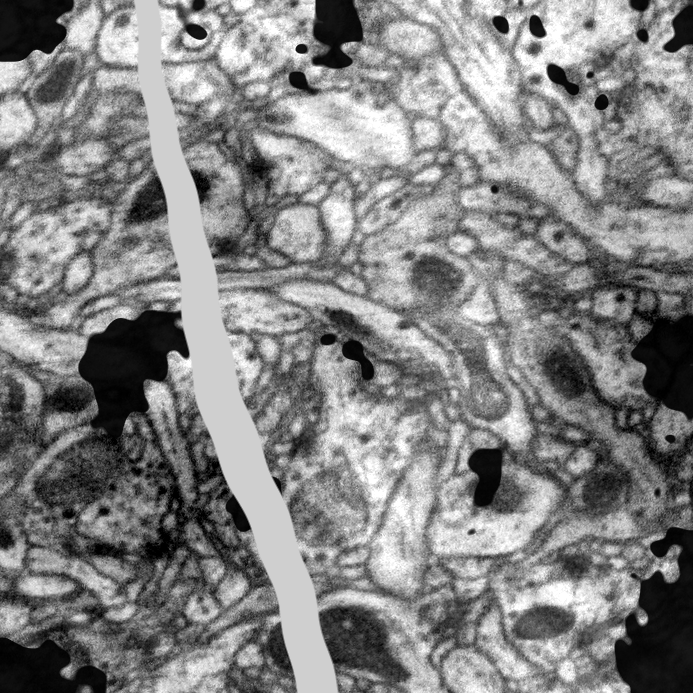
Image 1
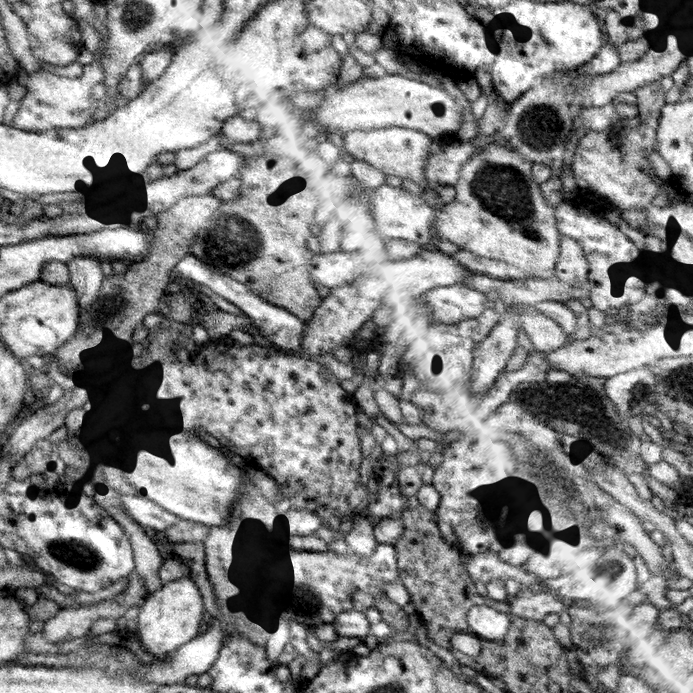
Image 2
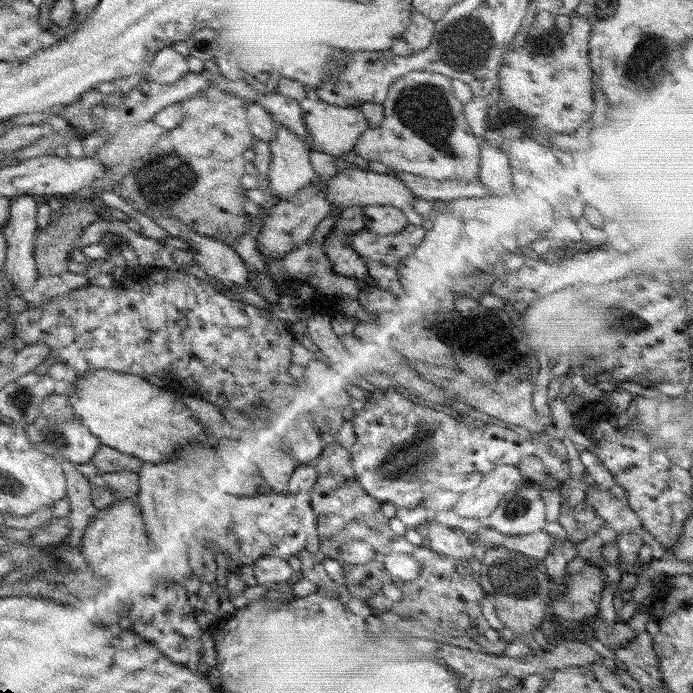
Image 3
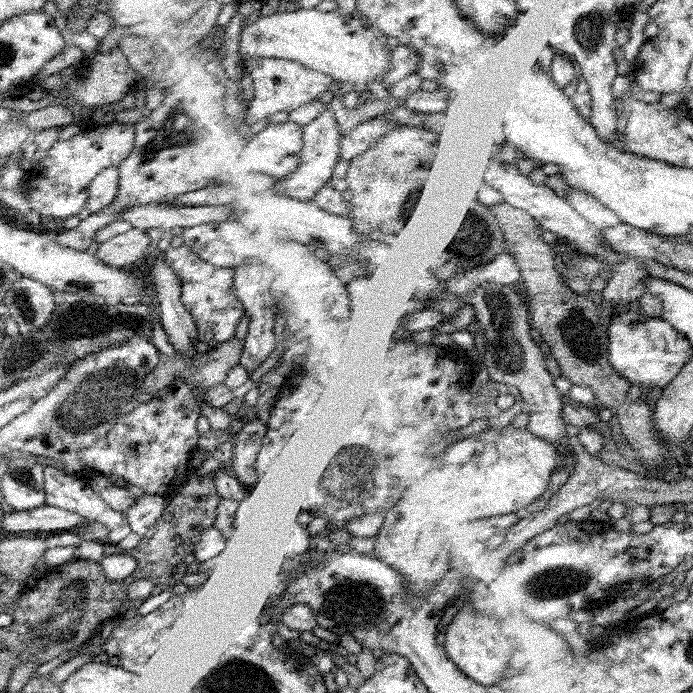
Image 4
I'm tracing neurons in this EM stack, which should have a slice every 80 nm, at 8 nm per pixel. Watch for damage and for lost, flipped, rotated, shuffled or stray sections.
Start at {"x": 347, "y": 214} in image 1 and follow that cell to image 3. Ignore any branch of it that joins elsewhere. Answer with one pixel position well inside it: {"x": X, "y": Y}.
{"x": 289, "y": 172}

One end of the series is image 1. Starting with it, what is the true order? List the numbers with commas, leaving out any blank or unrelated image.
1, 4, 2, 3

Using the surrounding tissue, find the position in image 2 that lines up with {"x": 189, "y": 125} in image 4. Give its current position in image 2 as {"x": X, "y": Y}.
{"x": 505, "y": 196}

